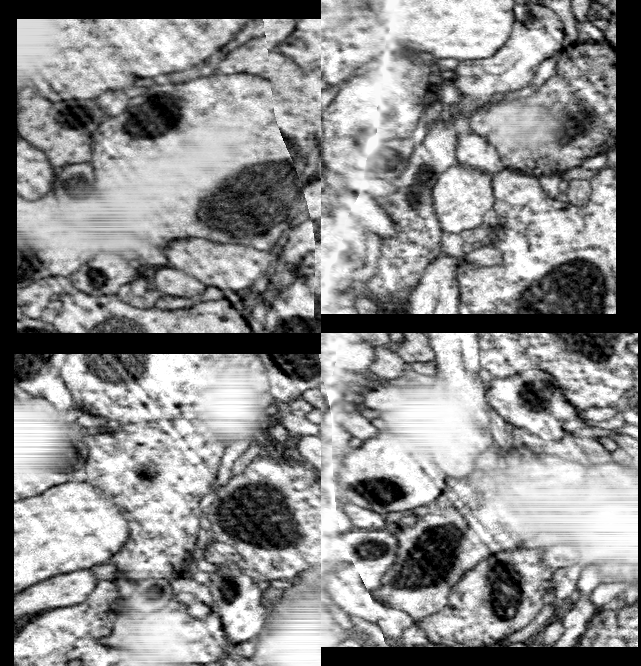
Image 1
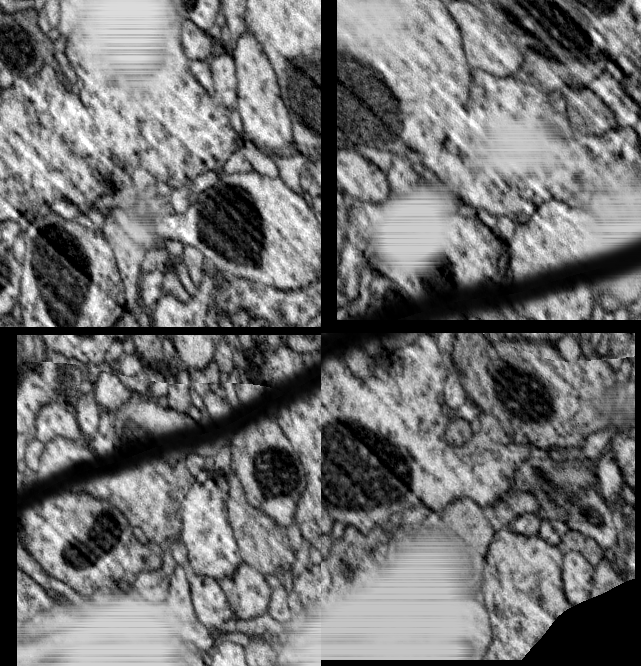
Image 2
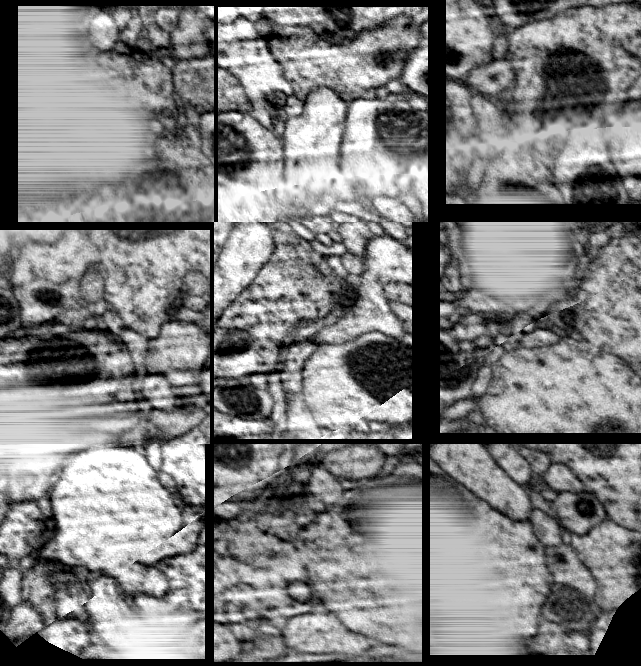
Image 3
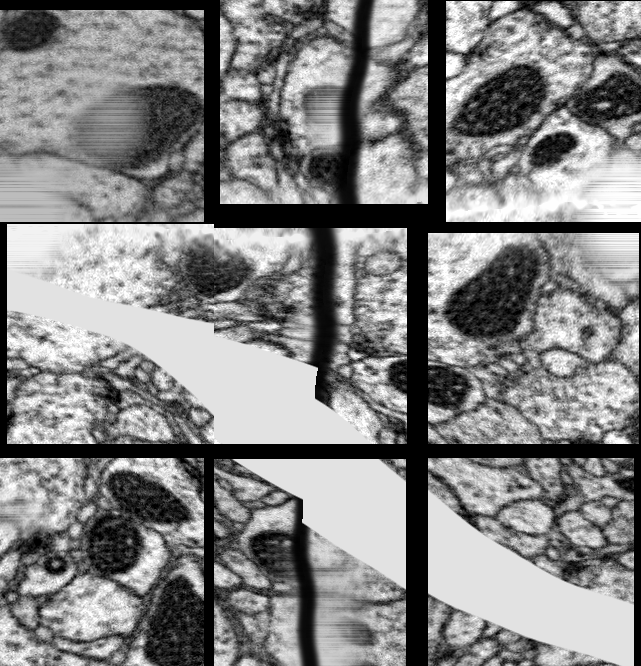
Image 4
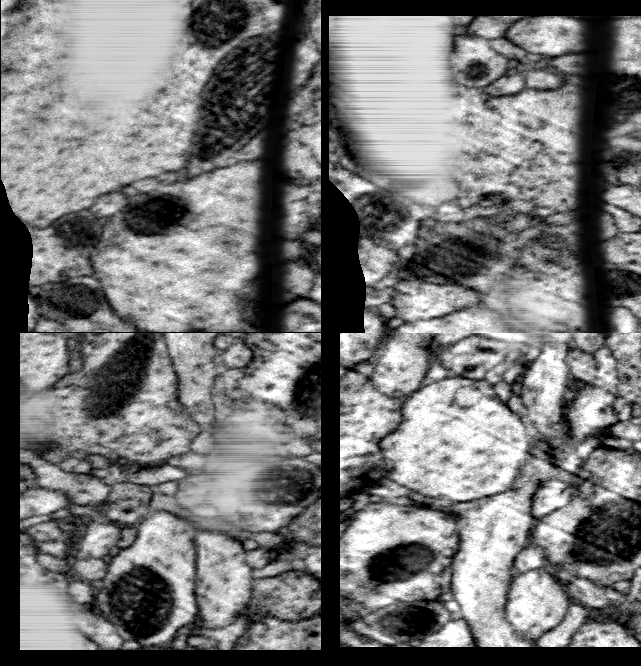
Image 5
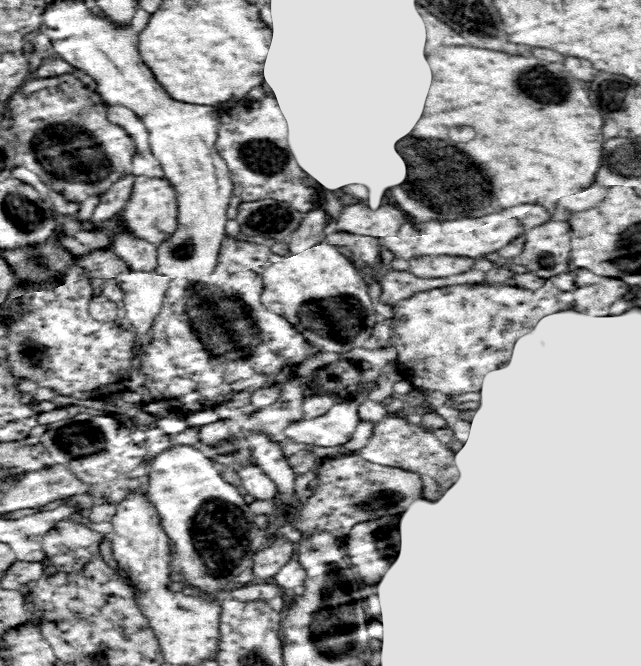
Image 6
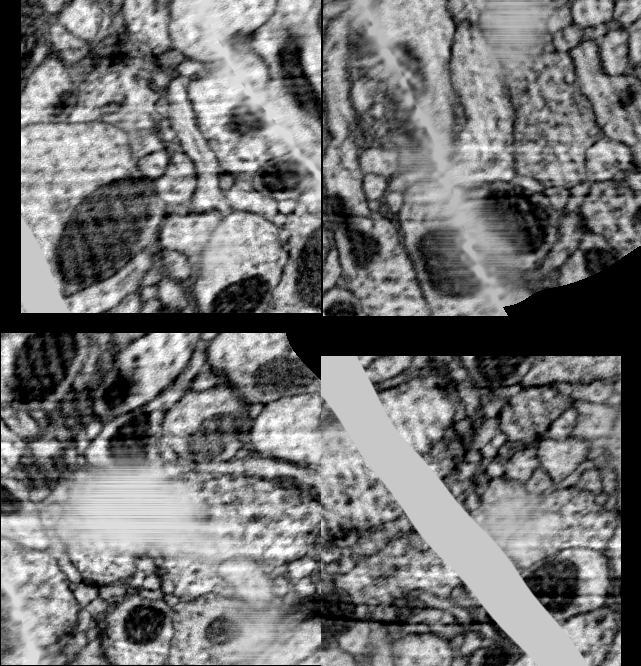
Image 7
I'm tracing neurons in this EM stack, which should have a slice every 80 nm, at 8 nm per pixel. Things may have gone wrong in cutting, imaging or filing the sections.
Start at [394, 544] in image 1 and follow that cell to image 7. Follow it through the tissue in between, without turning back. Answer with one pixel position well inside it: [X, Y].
[478, 73]

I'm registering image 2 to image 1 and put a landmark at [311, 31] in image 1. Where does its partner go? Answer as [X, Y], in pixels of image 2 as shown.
[504, 91]

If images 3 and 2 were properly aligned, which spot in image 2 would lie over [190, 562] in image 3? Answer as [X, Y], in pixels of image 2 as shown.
[562, 194]

